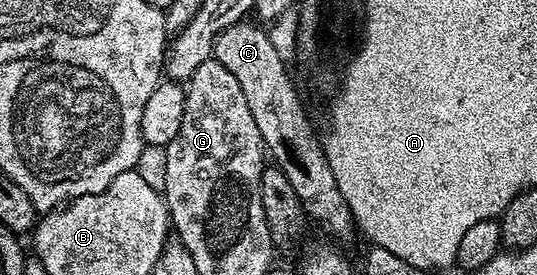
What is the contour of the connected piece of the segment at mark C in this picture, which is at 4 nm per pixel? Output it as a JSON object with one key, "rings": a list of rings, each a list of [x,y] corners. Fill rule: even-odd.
{"rings":[[[243,19],[236,22],[232,27],[225,29],[217,39],[214,40],[213,60],[219,61],[232,75],[236,75],[236,83],[240,83],[240,91],[244,91],[244,99],[248,99],[248,111],[252,111],[252,119],[256,119],[256,127],[260,127],[260,139],[265,152],[272,156],[273,164],[278,166],[284,175],[288,175],[288,183],[292,183],[292,191],[300,199],[307,218],[311,222],[319,221],[332,236],[338,241],[346,241],[353,233],[356,233],[354,216],[344,199],[340,195],[340,187],[336,183],[336,175],[332,175],[332,167],[326,158],[326,150],[320,137],[314,134],[314,125],[302,106],[302,97],[286,70],[287,62],[272,47],[272,39],[265,28],[258,25],[249,25],[249,20]]]}

